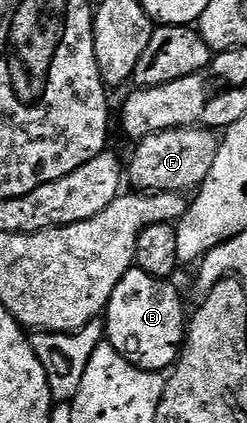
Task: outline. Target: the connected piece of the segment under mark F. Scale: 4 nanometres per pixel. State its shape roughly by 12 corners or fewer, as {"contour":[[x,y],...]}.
{"contour":[[209,129],[135,145],[126,176],[144,194],[191,193],[220,149]]}

